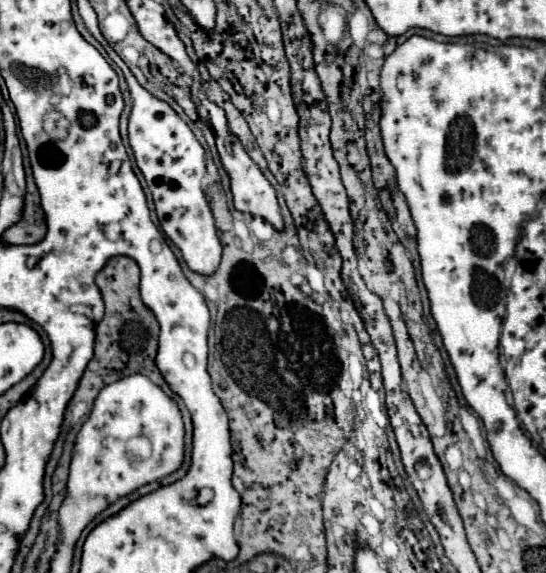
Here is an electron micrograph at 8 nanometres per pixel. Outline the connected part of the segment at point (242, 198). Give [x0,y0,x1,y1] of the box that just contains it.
[196,98,284,230]

